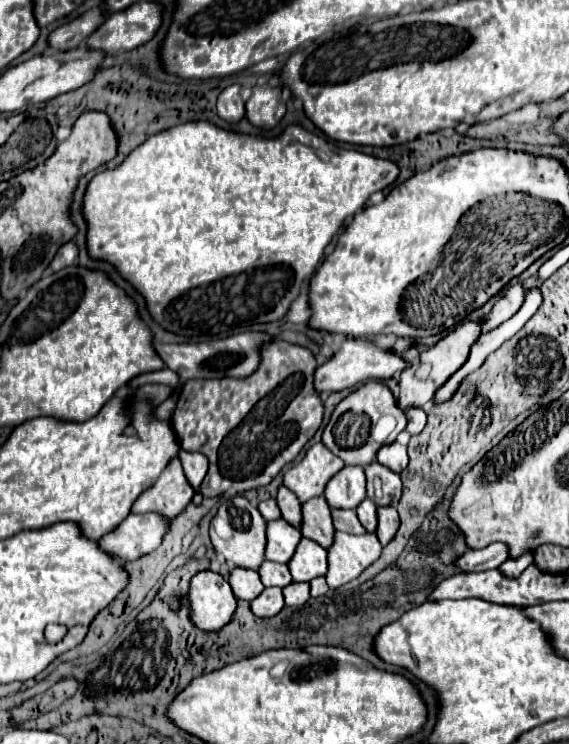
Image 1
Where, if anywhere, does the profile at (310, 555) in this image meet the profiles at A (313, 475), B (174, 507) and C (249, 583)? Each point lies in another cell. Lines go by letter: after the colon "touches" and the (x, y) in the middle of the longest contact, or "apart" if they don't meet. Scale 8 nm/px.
A: apart
B: apart
C: apart

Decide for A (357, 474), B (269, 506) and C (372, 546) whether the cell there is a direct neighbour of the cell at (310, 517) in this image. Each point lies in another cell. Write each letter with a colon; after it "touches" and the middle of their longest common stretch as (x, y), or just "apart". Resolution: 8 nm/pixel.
A: touches (327, 501)
B: apart
C: touches (333, 541)

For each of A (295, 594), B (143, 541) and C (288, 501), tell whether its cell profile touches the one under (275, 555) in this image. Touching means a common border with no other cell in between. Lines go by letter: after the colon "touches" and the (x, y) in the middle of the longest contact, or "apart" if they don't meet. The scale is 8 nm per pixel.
A: apart
B: apart
C: touches (289, 523)

